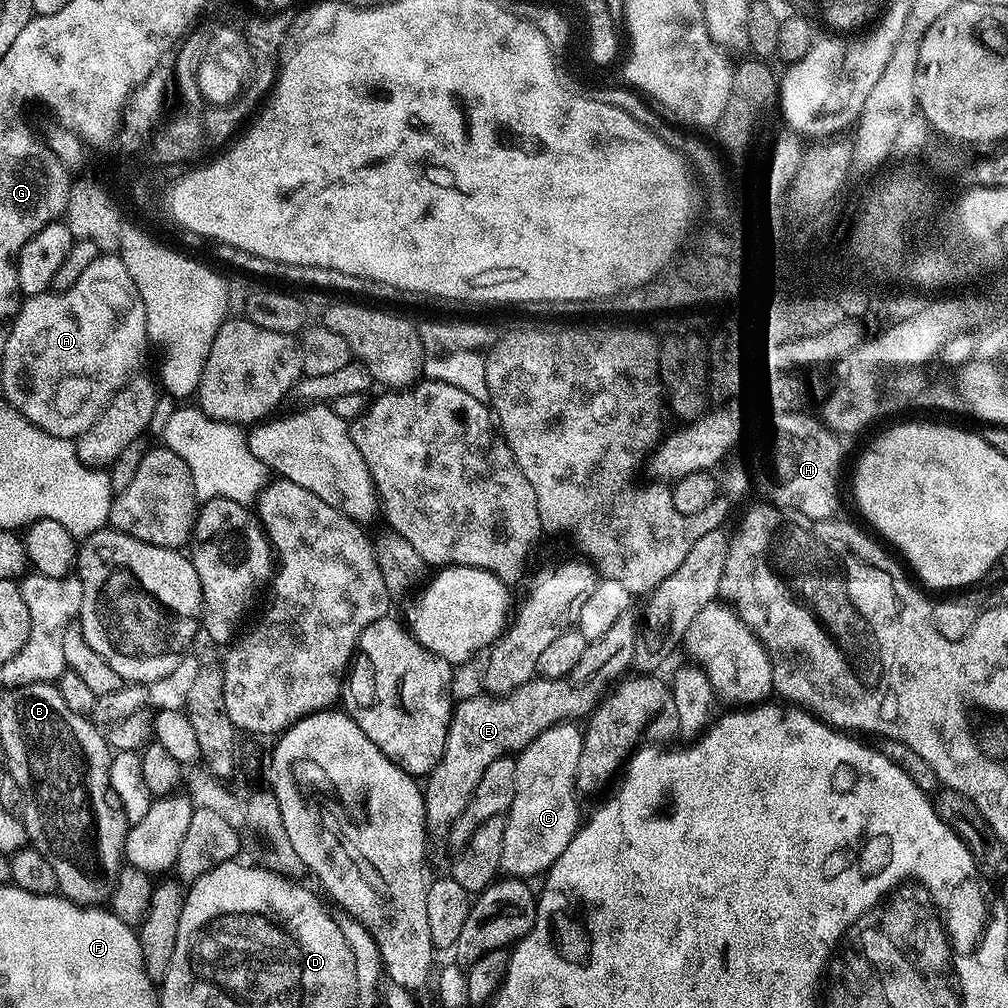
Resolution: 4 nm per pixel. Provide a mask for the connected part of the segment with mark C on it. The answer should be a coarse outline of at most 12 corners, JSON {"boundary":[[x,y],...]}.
{"boundary":[[583,729],[517,755],[500,869],[547,873],[582,822]]}

